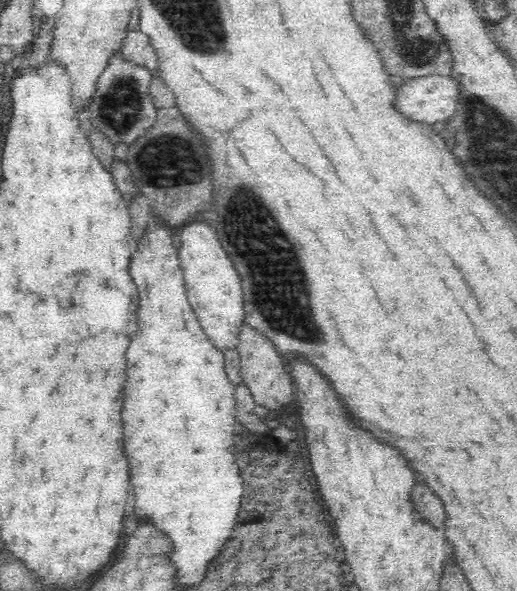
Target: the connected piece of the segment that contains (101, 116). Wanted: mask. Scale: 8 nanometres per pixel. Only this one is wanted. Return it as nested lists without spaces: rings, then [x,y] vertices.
[[[117,52],[100,76],[98,93],[90,104],[90,111],[93,113],[91,123],[93,129],[106,137],[114,147],[118,144],[130,147],[133,142],[144,137],[156,120],[157,110],[148,96],[148,81],[151,77],[151,72],[142,66],[130,66]]]

